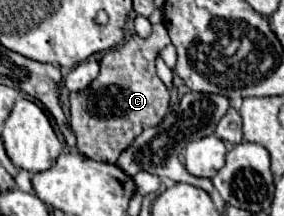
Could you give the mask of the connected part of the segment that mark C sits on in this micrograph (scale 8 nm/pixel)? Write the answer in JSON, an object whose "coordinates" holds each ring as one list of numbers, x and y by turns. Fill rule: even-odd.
{"coordinates":[[157,23,147,39,133,33,125,43,99,61,99,75,87,89,71,93,71,129,77,137,79,151,93,161,115,163,119,153,145,129,163,121,169,107,169,91,155,73,155,59,159,51,171,43,167,29]]}

